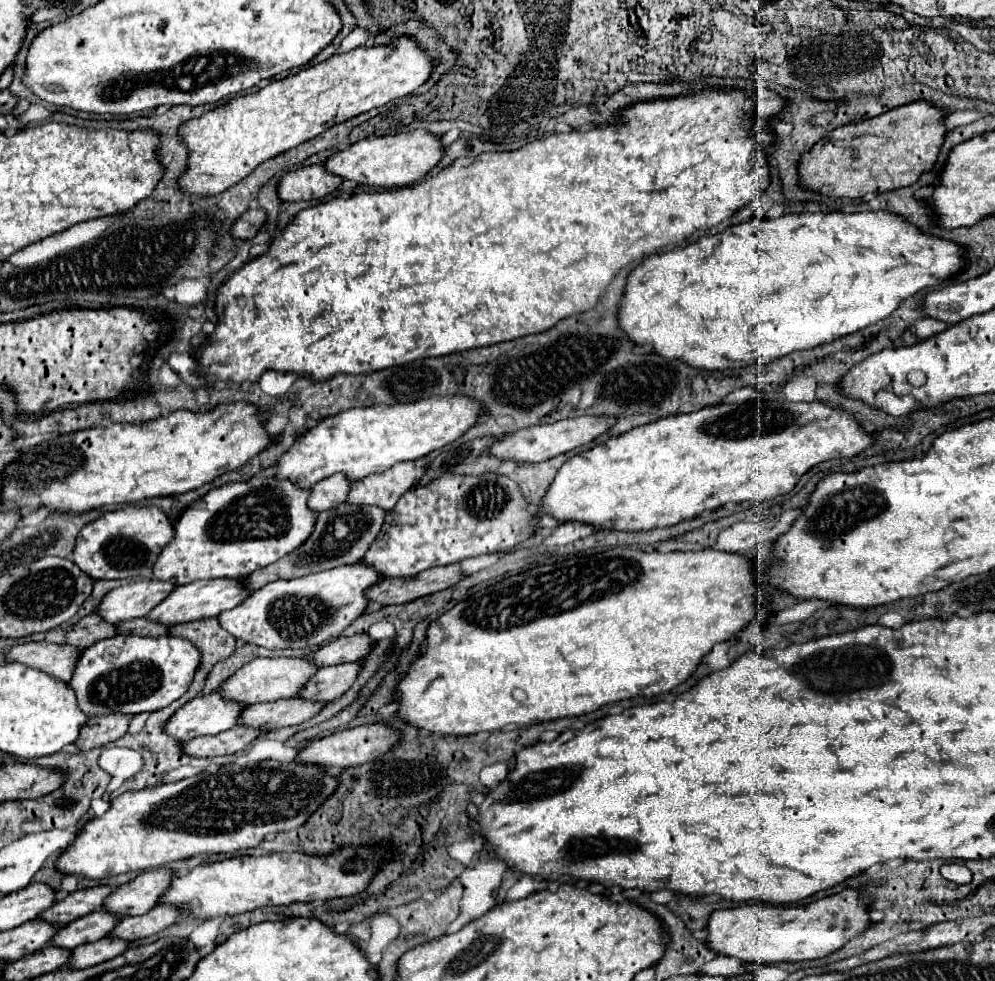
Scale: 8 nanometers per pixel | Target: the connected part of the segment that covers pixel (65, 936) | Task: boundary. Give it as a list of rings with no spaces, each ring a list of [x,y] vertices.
[[[105,910],[91,912],[89,916],[83,916],[81,920],[73,920],[69,926],[61,928],[61,932],[57,932],[57,940],[53,944],[73,950],[73,948],[77,948],[77,944],[97,942],[97,940],[109,936],[119,920],[121,920],[119,916],[115,916],[115,914],[111,916],[111,912],[105,912]]]

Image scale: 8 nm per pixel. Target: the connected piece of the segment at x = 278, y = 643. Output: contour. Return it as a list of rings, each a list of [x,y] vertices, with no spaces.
[[[369,564],[337,566],[317,574],[307,574],[293,580],[275,580],[253,592],[245,604],[223,612],[221,626],[235,638],[247,644],[257,644],[269,650],[309,650],[315,652],[323,644],[335,640],[351,622],[365,614],[369,606],[367,590],[379,584],[385,576]]]

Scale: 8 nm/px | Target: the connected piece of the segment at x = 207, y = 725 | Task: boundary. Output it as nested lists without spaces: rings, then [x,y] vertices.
[[[211,692],[207,696],[197,696],[181,706],[165,730],[169,736],[179,738],[181,742],[207,734],[215,736],[217,732],[237,726],[243,710],[243,702],[227,700],[221,696],[221,692]]]

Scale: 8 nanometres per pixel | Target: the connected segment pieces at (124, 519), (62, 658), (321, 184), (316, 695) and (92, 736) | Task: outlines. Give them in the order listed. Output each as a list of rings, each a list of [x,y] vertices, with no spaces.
[[[125,506],[105,512],[101,518],[89,522],[77,536],[75,564],[95,580],[109,578],[137,578],[151,580],[153,564],[161,550],[173,540],[173,522],[157,506]]]
[[[27,642],[13,646],[7,652],[9,662],[21,662],[33,668],[41,668],[61,680],[71,680],[81,650],[71,644],[51,644],[51,642]]]
[[[313,164],[287,172],[279,182],[279,196],[285,202],[321,200],[333,196],[341,184],[341,176],[327,172],[323,164]]]
[[[345,662],[337,666],[325,666],[317,672],[317,676],[313,676],[313,680],[309,680],[301,696],[317,702],[337,700],[353,686],[361,670],[363,670],[363,662]]]
[[[121,712],[91,718],[89,728],[85,728],[85,732],[81,732],[81,740],[77,740],[79,750],[107,746],[109,742],[119,740],[121,736],[125,736],[133,718],[135,714],[121,714]]]

